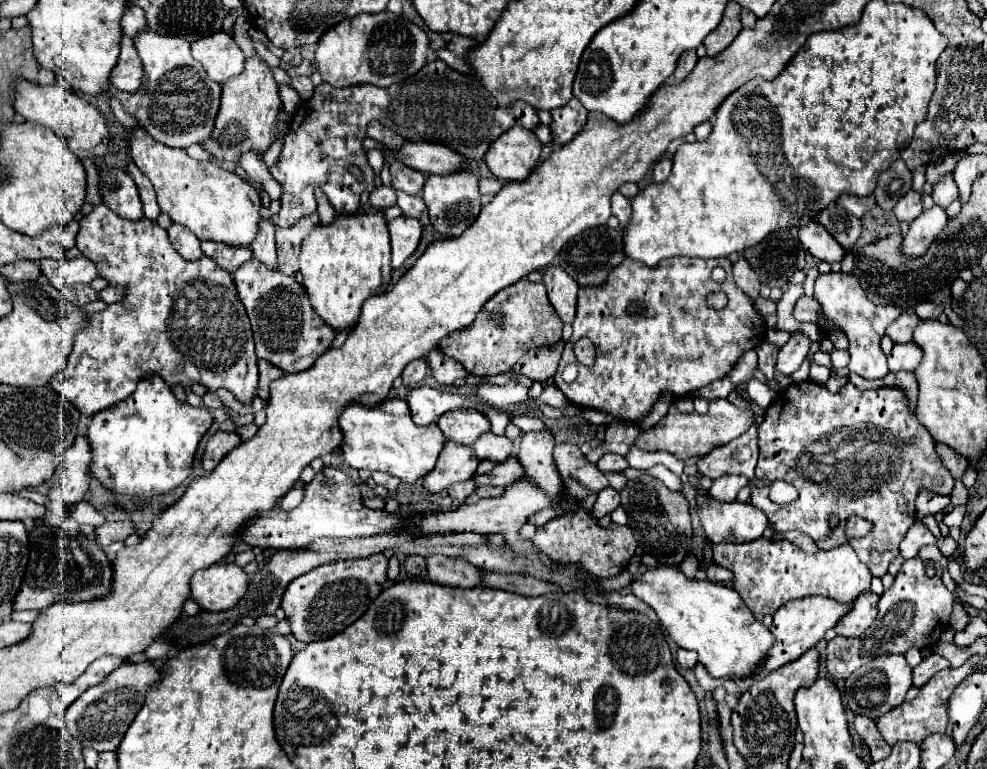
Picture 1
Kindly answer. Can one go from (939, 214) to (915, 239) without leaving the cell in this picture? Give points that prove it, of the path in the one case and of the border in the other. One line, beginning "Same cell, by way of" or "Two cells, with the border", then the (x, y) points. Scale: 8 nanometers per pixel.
Same cell, by way of (917, 230)

